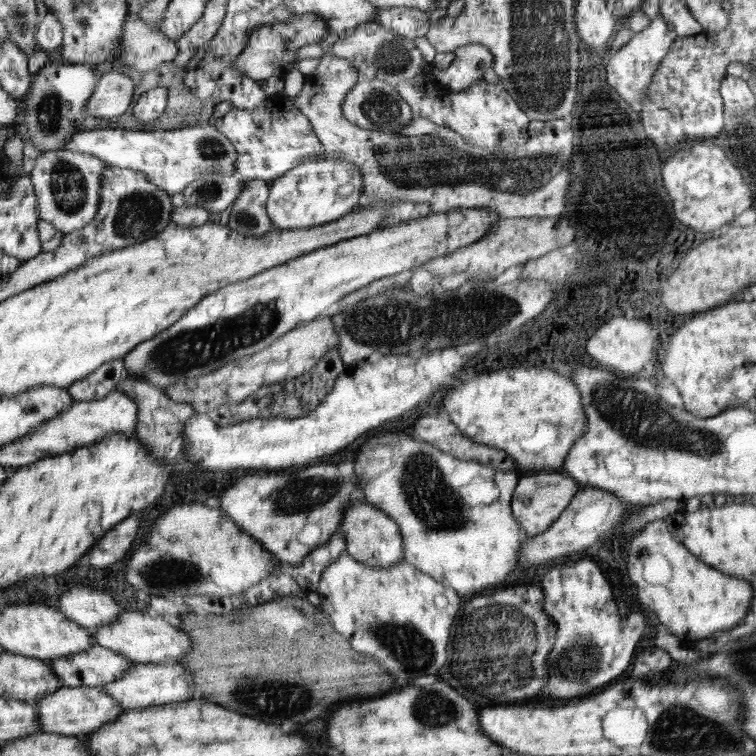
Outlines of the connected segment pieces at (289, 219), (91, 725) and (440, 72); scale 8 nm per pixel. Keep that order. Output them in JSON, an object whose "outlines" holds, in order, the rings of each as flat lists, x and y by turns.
{"outlines":[[[324,156,306,161,275,178,267,211,279,230,298,230,339,221,363,200,364,177,356,163]],[[62,687,56,693,46,694,34,703,39,711,40,733,68,735,69,737,83,737,102,725,119,718,124,709,119,703,105,694,103,688,98,687]],[[476,42,454,50,455,59,446,69,435,69,436,84,450,91,460,92,478,83,483,77,483,66,493,66,494,54,487,46]]]}

